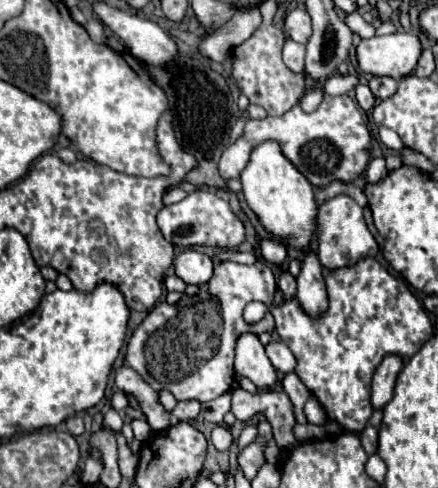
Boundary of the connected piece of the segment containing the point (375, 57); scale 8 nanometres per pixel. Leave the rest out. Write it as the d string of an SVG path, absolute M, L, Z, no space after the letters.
M393 32L361 40L357 46L359 68L373 76L391 76L401 80L409 76L421 56L421 42L415 34Z

